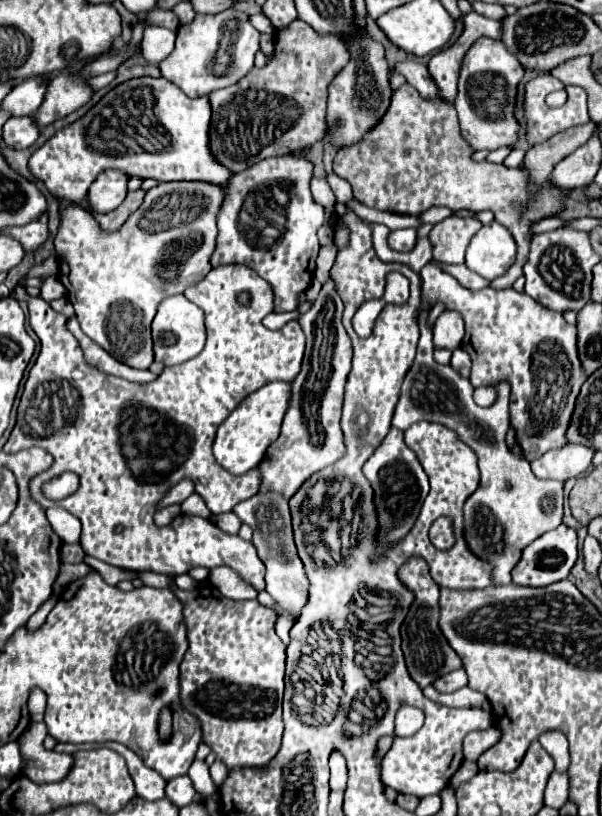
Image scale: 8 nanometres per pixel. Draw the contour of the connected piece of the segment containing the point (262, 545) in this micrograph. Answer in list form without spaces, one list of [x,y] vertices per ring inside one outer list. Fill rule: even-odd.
[[[256,494],[248,500],[238,502],[234,506],[234,514],[254,530],[252,544],[266,566],[266,592],[284,612],[290,612],[300,618],[300,610],[308,602],[310,580],[294,544],[288,502],[280,494]]]

